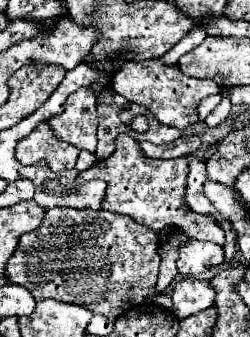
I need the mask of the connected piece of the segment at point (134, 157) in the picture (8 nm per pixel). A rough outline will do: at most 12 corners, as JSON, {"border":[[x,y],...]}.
{"border":[[127,134],[79,172],[107,182],[101,208],[155,232],[225,244],[185,202],[185,158],[149,158]]}

